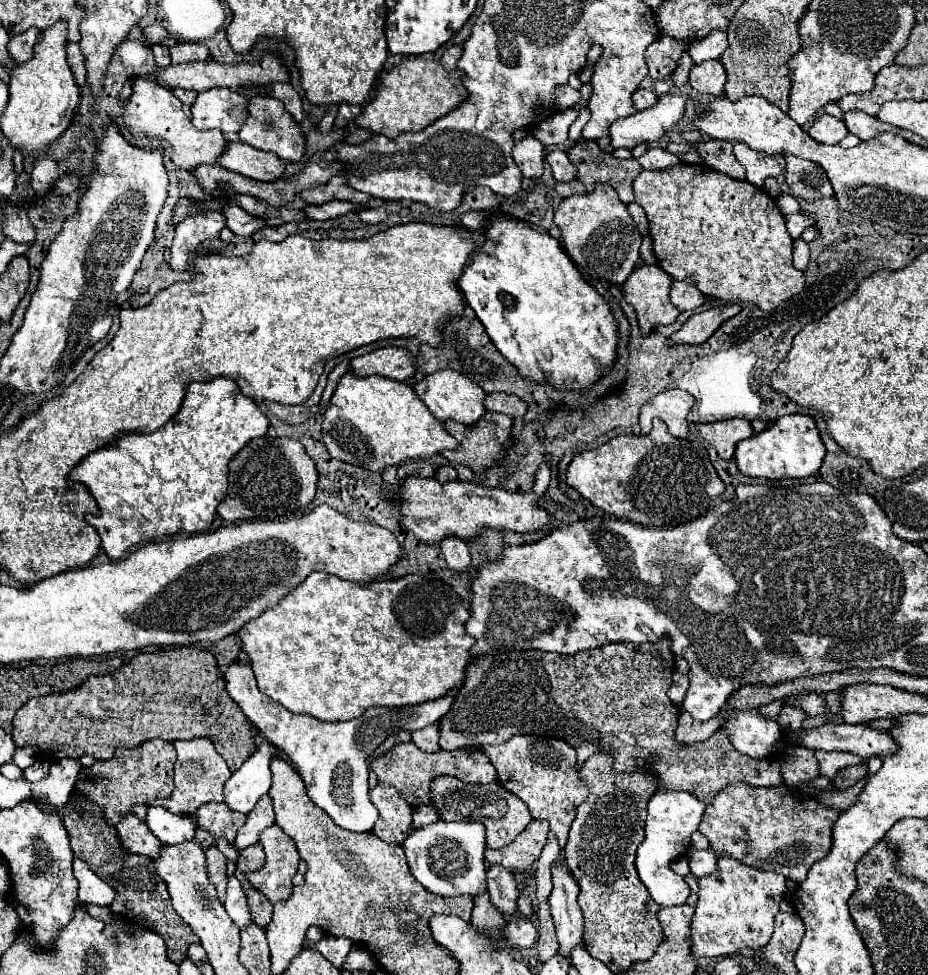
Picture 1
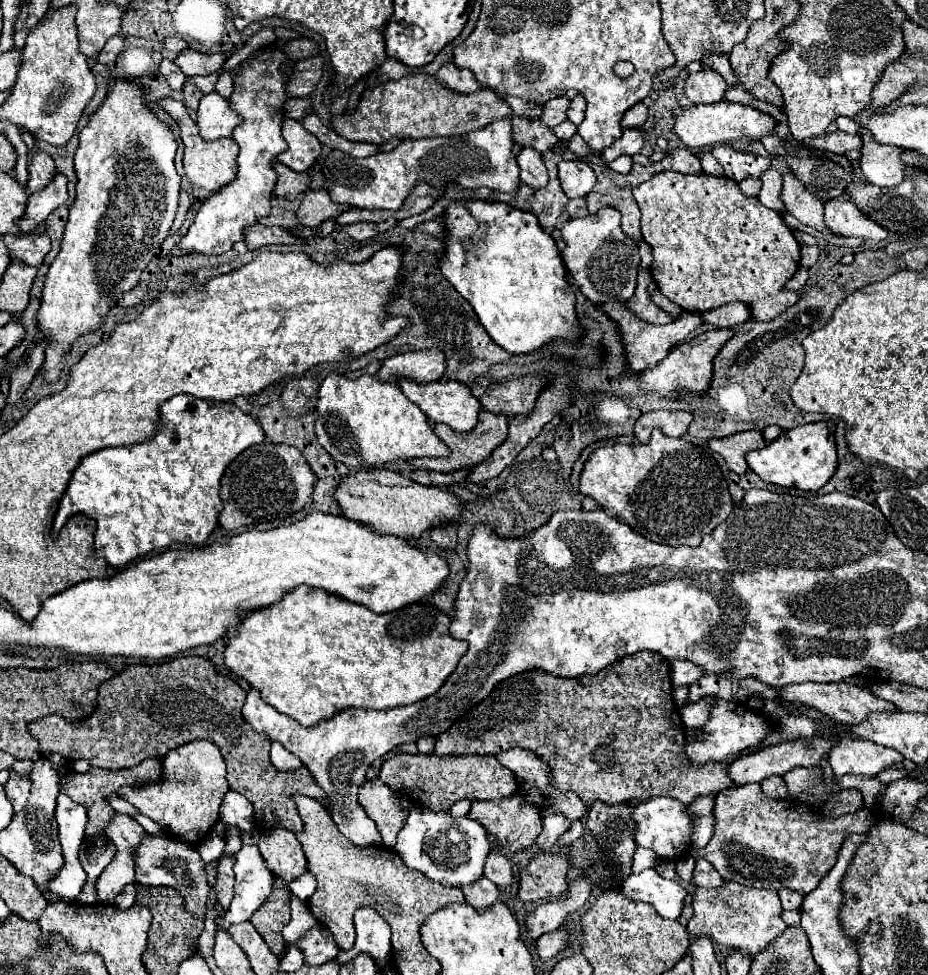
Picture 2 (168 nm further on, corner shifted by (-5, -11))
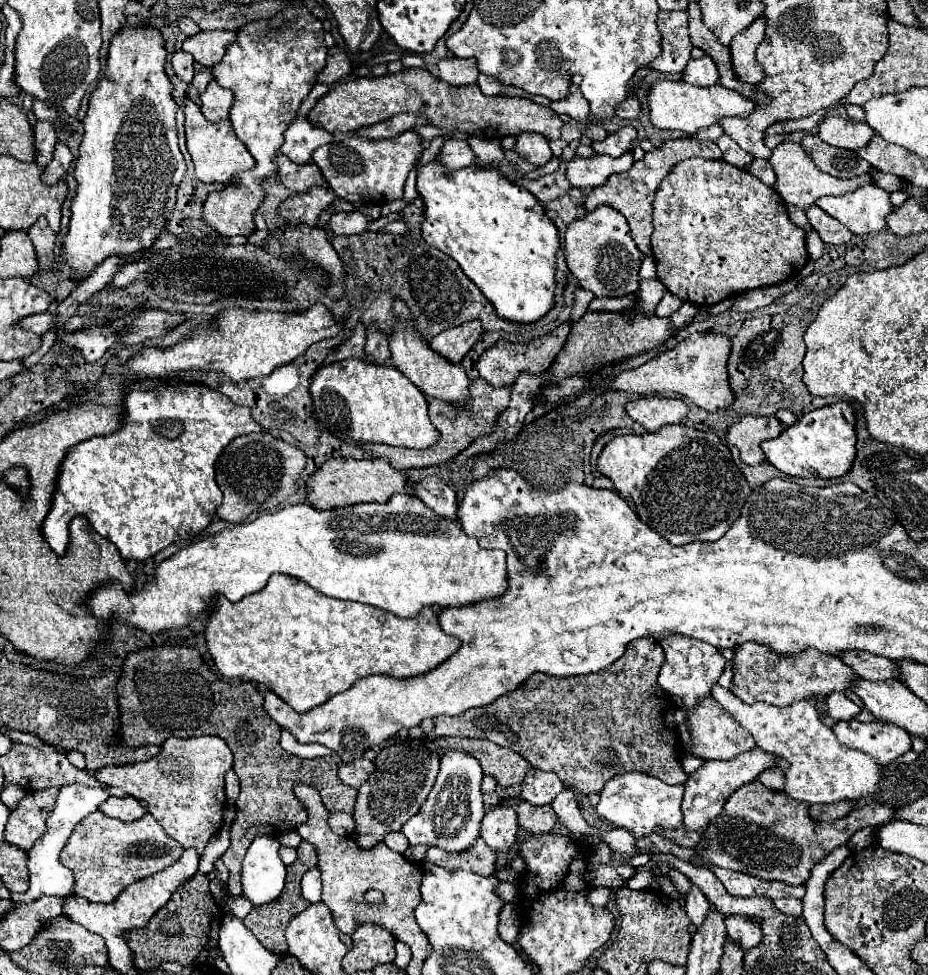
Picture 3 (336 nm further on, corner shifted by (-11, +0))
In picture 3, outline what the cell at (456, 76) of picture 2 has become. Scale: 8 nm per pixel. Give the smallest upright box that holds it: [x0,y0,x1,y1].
[437,56,479,86]

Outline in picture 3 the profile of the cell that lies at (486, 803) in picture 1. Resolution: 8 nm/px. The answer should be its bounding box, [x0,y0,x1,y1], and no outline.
[509,800,557,834]

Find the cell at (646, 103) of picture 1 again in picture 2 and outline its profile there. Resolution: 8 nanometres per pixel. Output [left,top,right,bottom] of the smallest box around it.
[623,103,647,129]

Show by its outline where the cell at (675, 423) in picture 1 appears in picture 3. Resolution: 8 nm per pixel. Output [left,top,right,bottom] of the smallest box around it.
[625,396,689,432]

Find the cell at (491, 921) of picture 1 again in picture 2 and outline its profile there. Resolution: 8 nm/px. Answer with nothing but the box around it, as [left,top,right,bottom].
[461,877,499,911]

